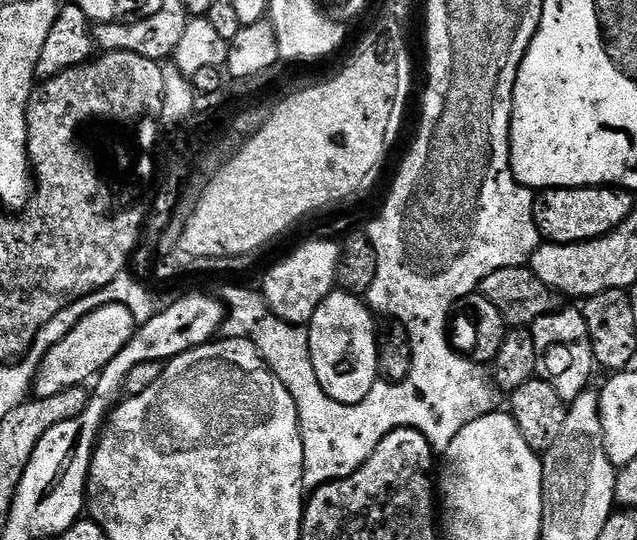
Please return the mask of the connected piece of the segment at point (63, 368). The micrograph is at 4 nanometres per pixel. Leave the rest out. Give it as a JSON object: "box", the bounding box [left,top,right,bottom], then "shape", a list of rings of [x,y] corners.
{"box":[33,304,137,398],"shape":[[[106,304],[94,308],[61,338],[45,354],[33,381],[33,392],[38,398],[53,398],[53,394],[61,394],[61,390],[69,390],[94,381],[99,373],[121,350],[134,338],[137,321],[123,304]]]}

